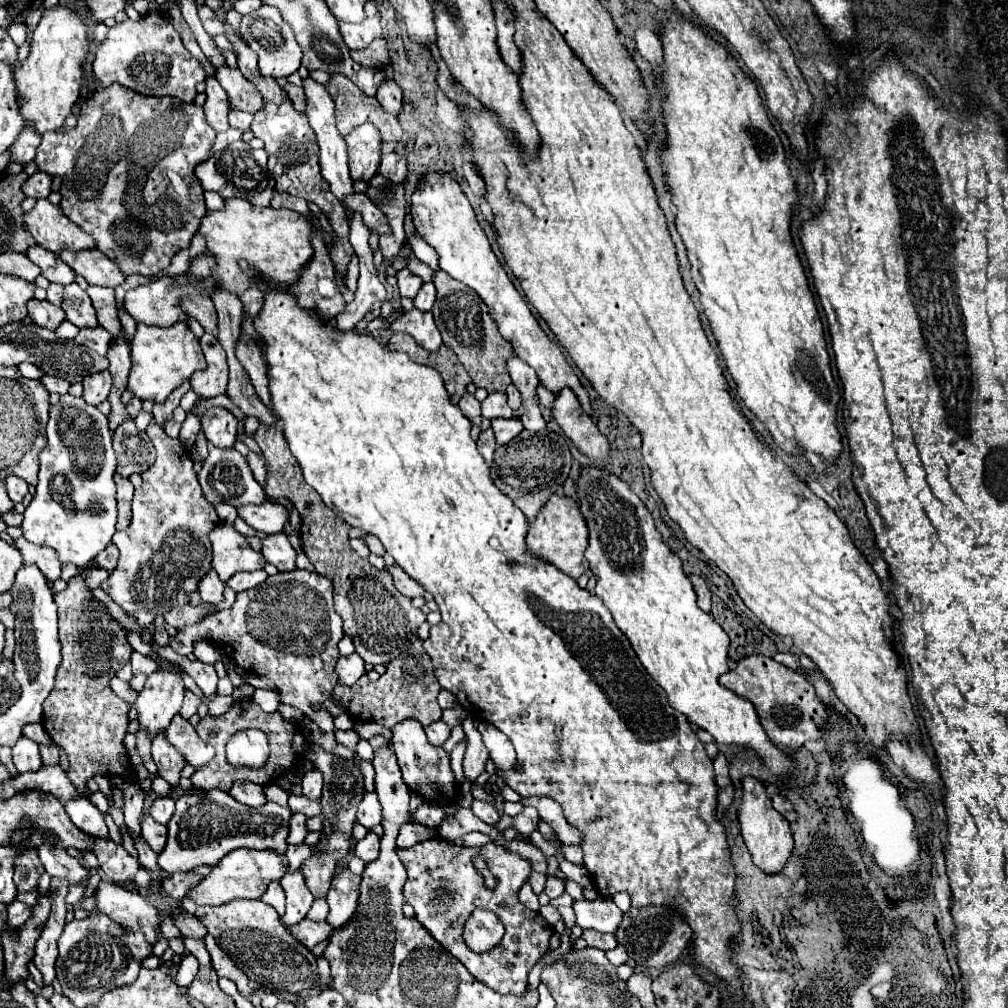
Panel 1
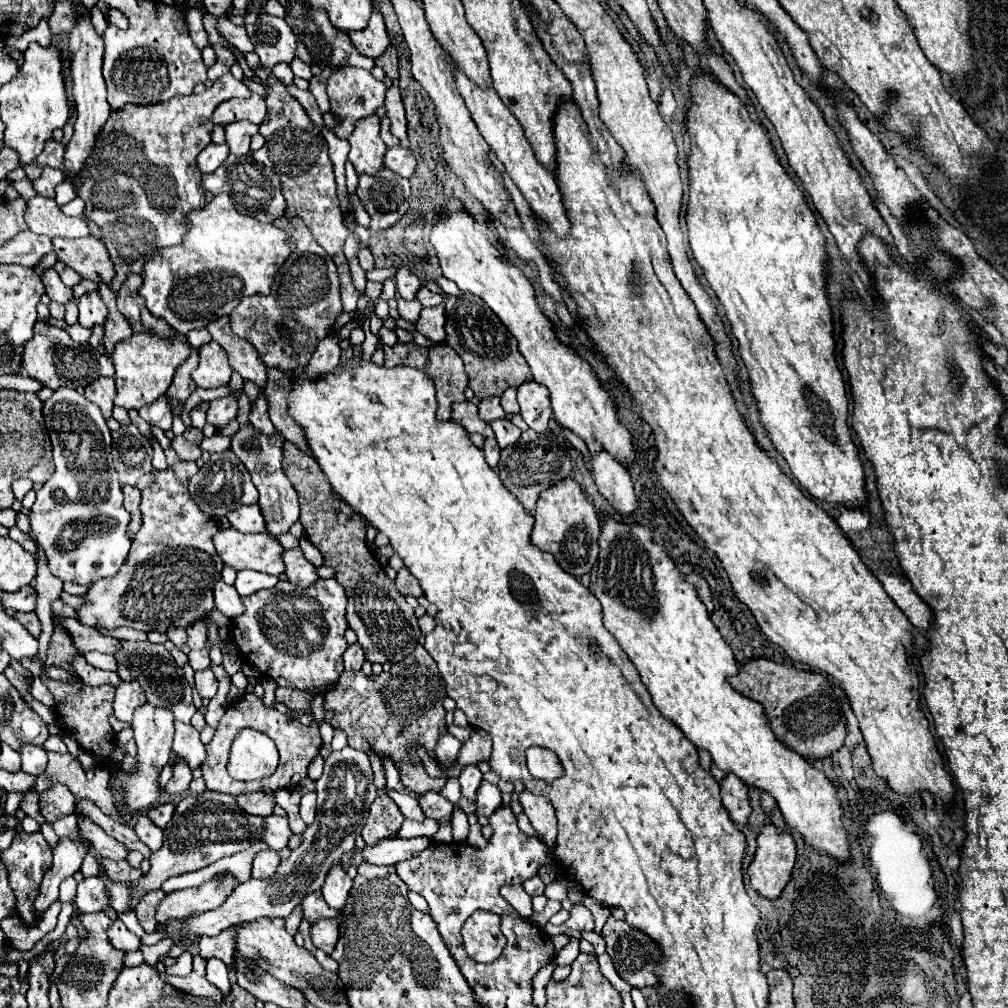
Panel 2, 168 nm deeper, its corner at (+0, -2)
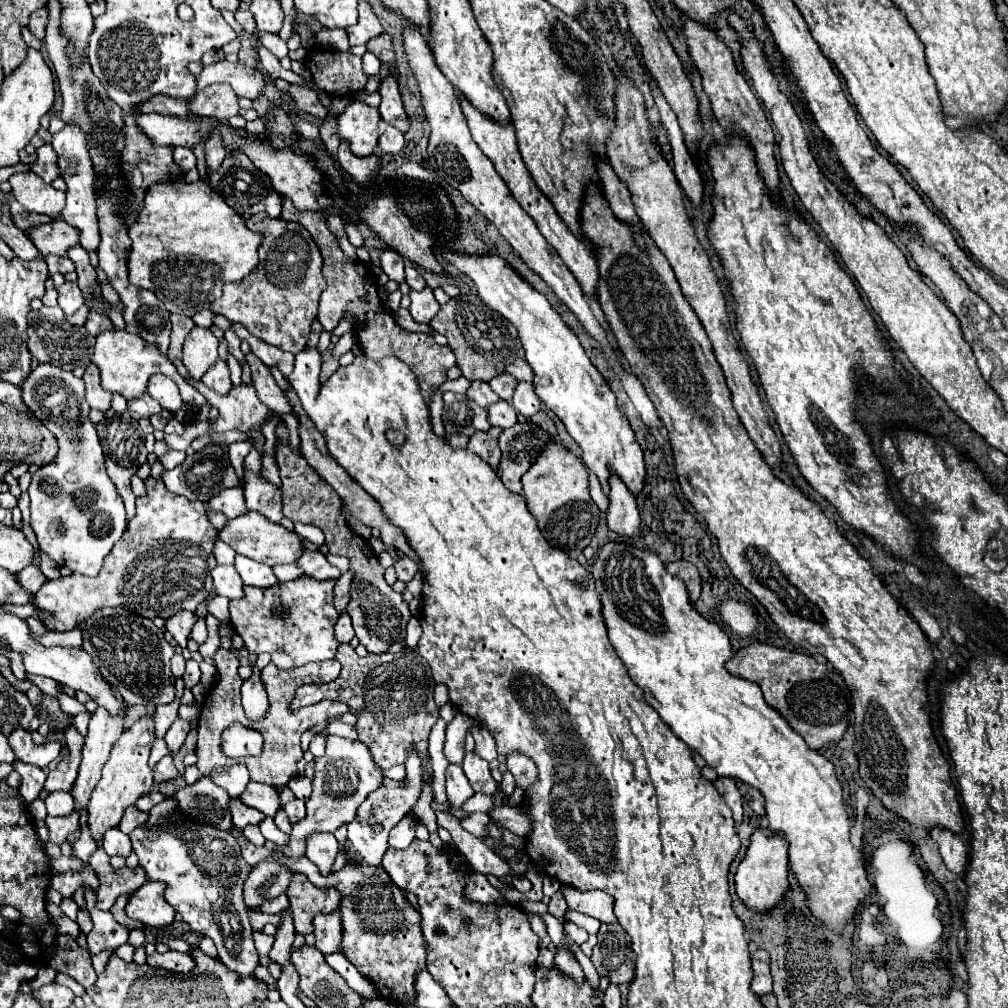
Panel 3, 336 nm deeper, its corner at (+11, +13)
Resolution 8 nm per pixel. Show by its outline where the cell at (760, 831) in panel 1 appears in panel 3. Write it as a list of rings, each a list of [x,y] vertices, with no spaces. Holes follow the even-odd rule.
[[[756,829],[750,837],[750,847],[746,851],[746,857],[738,865],[736,877],[736,895],[740,901],[758,913],[768,913],[774,909],[788,891],[788,843],[778,835],[768,835],[766,829]]]

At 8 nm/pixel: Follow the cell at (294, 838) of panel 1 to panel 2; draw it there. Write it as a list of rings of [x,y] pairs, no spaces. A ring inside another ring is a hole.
[[[267,816],[265,824],[267,824],[267,830],[263,834],[263,842],[267,842],[271,846],[271,850],[285,848],[289,842],[289,836],[291,836],[287,816]]]

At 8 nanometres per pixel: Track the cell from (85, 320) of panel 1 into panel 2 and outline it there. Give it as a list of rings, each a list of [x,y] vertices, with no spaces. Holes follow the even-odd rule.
[[[51,268],[45,270],[43,276],[41,276],[41,280],[43,280],[45,292],[47,292],[47,296],[49,296],[51,300],[55,300],[55,302],[59,302],[59,304],[69,304],[69,302],[75,300],[73,288],[67,288],[67,286],[61,282],[61,278],[57,276],[55,270],[51,270]]]

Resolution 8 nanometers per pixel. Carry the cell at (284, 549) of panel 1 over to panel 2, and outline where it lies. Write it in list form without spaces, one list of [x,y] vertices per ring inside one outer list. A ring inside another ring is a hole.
[[[291,548],[283,552],[283,564],[285,574],[291,584],[297,584],[301,588],[307,588],[307,584],[313,584],[319,576],[315,574],[315,566],[305,560],[303,552],[299,548]]]

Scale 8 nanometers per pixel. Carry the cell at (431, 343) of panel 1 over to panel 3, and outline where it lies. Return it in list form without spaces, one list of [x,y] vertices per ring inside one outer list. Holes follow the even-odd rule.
[[[424,287],[422,291],[412,291],[410,293],[412,305],[410,305],[410,313],[418,323],[430,323],[430,319],[438,313],[440,305],[434,299],[434,293],[430,287]]]

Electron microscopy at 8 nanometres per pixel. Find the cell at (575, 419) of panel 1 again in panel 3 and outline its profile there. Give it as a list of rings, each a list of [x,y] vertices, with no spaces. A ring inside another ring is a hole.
[[[616,475],[610,477],[608,499],[608,529],[622,537],[640,537],[640,513],[636,499],[632,493],[628,493],[626,485]]]

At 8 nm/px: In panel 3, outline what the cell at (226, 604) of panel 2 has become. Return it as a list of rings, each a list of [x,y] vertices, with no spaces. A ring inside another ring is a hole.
[[[218,565],[216,569],[212,569],[212,577],[214,577],[214,589],[218,591],[218,595],[226,599],[244,597],[244,583],[238,571],[234,569],[234,565]]]

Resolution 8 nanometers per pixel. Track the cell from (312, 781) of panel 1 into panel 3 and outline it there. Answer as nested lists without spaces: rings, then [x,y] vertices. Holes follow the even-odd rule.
[[[294,799],[294,801],[290,801],[290,803],[284,805],[284,811],[286,811],[290,823],[294,825],[294,823],[298,823],[300,819],[304,819],[304,815],[306,815],[306,805],[304,805],[302,799]]]

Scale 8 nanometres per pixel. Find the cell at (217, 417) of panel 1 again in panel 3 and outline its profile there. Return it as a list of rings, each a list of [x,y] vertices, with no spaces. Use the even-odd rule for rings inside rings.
[[[218,359],[218,361],[212,365],[212,369],[208,369],[208,371],[206,371],[206,375],[202,377],[202,381],[204,381],[210,389],[214,389],[216,393],[220,393],[220,395],[228,393],[228,391],[232,389],[228,363],[226,363],[226,361],[222,361],[222,359]]]

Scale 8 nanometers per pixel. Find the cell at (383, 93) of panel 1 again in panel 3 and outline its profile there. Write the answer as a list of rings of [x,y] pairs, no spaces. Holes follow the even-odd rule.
[[[386,77],[382,81],[380,95],[382,95],[382,103],[380,103],[382,119],[386,123],[390,123],[392,127],[400,129],[402,133],[406,133],[408,131],[408,115],[404,111],[400,89],[398,89],[398,83],[394,77]]]

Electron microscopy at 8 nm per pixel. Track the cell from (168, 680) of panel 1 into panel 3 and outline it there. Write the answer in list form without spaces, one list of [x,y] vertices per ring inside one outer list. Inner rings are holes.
[[[142,717],[138,719],[130,729],[122,733],[122,737],[114,743],[112,753],[108,761],[102,767],[102,779],[92,791],[92,797],[88,801],[86,813],[88,813],[88,829],[96,843],[104,839],[104,833],[108,829],[118,827],[124,811],[134,805],[142,795],[152,791],[152,769],[148,767],[150,749],[154,743],[154,717]]]

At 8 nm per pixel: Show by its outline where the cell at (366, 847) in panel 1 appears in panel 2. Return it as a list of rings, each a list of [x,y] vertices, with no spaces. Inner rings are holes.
[[[419,836],[419,838],[411,838],[411,840],[403,840],[403,838],[383,838],[373,846],[365,846],[361,850],[365,862],[369,864],[377,864],[377,866],[395,866],[397,862],[409,860],[411,856],[415,856],[415,852],[427,848],[433,842],[433,838],[427,836]]]

